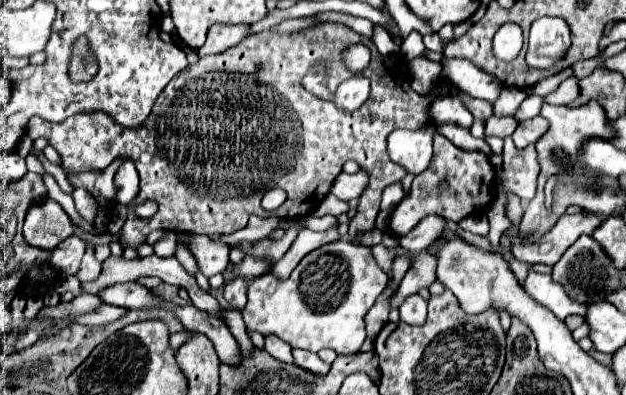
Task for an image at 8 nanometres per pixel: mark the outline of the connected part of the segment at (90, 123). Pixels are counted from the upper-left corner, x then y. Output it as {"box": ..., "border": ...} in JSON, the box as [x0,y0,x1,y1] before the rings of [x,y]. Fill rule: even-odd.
{"box":[26,22,492,248],"border":[[[328,22],[314,30],[304,30],[296,34],[274,34],[270,30],[258,32],[242,40],[240,44],[228,48],[222,54],[214,56],[202,56],[194,66],[188,66],[182,70],[170,84],[162,90],[158,96],[150,116],[146,122],[136,128],[122,128],[118,126],[108,114],[94,112],[94,114],[78,114],[70,116],[60,124],[46,122],[40,116],[32,116],[28,120],[26,134],[36,138],[46,138],[48,144],[62,156],[62,166],[70,172],[80,170],[102,170],[106,168],[116,156],[126,156],[136,162],[138,174],[140,174],[140,192],[129,204],[128,217],[122,227],[120,244],[126,248],[138,248],[138,244],[146,242],[146,236],[152,230],[164,228],[164,230],[190,230],[200,234],[232,234],[246,226],[248,216],[280,216],[280,218],[300,218],[306,216],[306,212],[312,212],[314,206],[318,206],[318,200],[328,194],[334,178],[342,172],[344,162],[356,160],[358,165],[368,174],[368,186],[359,197],[357,214],[349,224],[347,240],[356,242],[356,234],[360,230],[374,228],[376,216],[380,212],[382,190],[396,180],[402,180],[408,172],[402,170],[402,166],[394,164],[390,160],[390,154],[386,150],[386,138],[396,128],[408,128],[418,130],[430,124],[430,106],[436,98],[442,96],[454,96],[460,98],[466,108],[474,114],[478,120],[486,120],[492,116],[492,104],[480,98],[470,96],[468,92],[454,86],[450,80],[440,80],[430,92],[418,94],[410,86],[410,74],[408,64],[400,58],[400,76],[394,66],[392,56],[382,56],[372,38],[366,38],[362,34],[338,34],[338,26]],[[350,44],[364,44],[372,50],[372,62],[362,72],[362,76],[370,78],[372,92],[370,98],[354,112],[340,112],[330,100],[316,98],[312,92],[308,92],[302,86],[302,78],[310,72],[310,68],[322,64],[326,68],[328,78],[328,90],[334,92],[340,82],[348,80],[352,72],[340,64],[340,60],[332,60],[332,52],[340,52],[342,48]],[[270,186],[284,188],[288,192],[288,200],[274,212],[266,212],[260,206],[260,200],[264,192]],[[144,202],[156,202],[158,212],[146,220],[138,219],[134,214],[134,208]]]}

